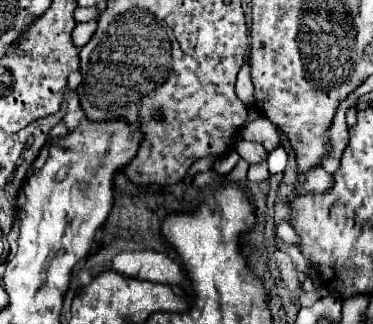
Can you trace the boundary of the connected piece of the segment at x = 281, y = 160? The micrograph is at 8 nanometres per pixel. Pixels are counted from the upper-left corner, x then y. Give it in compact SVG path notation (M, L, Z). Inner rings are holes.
M276 148L272 154L270 154L270 174L280 174L284 172L286 168L286 162L288 162L288 156L286 156L286 150L284 148Z

